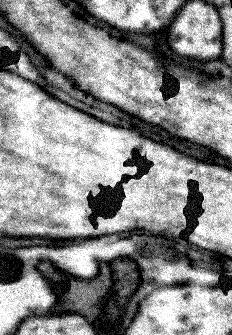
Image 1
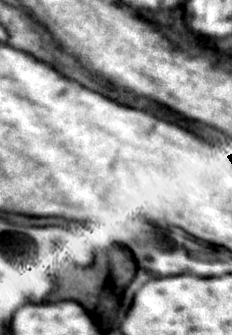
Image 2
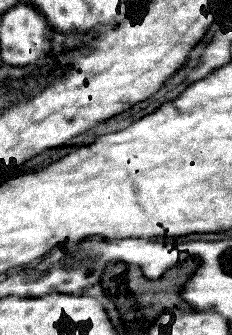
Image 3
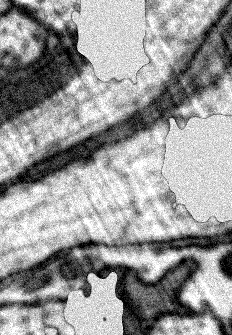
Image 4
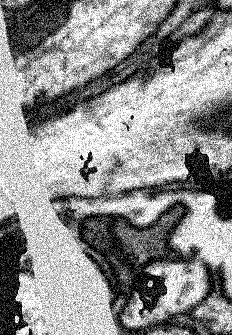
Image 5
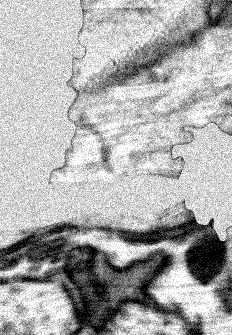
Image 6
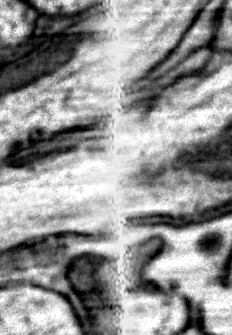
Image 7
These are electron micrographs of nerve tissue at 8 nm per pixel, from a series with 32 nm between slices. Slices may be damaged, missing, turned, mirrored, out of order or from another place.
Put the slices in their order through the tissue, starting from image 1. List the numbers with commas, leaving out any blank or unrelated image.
1, 2, 3, 6, 4, 5, 7

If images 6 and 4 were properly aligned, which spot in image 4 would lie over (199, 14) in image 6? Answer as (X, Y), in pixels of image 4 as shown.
(218, 56)

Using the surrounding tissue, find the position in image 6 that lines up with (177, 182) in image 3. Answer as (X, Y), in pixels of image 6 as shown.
(148, 145)

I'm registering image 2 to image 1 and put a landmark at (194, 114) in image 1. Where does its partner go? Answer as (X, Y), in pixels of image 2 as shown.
(208, 94)

